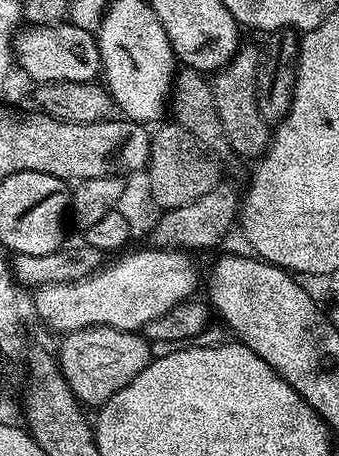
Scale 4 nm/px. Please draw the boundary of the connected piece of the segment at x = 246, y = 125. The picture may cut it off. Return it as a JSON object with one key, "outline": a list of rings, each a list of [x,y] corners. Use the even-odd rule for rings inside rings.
{"outline":[[[240,47],[234,58],[214,73],[211,80],[213,98],[217,102],[217,114],[221,114],[223,135],[226,136],[230,151],[239,156],[262,157],[271,142],[272,129],[261,118],[261,110],[257,110],[257,74],[261,59],[260,49]]]}

